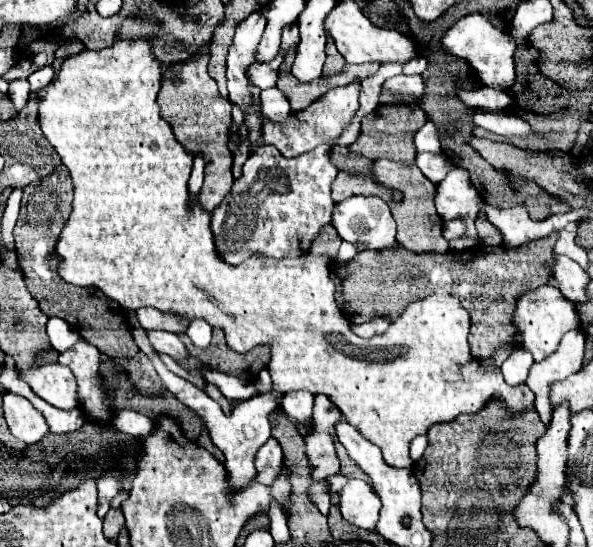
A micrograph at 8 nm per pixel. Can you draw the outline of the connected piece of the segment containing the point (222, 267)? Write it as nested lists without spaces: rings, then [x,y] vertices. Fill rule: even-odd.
[[[126,16],[122,20],[122,30],[120,30],[120,38],[104,48],[104,50],[82,50],[80,54],[72,54],[70,58],[64,60],[60,74],[56,76],[56,80],[46,86],[44,90],[38,92],[38,96],[42,96],[40,102],[40,128],[44,132],[44,136],[48,138],[48,142],[56,148],[56,152],[60,154],[64,166],[70,170],[72,176],[72,184],[74,184],[74,202],[72,202],[72,214],[68,218],[68,222],[64,224],[60,236],[58,236],[58,244],[56,244],[56,254],[58,254],[58,274],[64,282],[72,284],[72,286],[82,286],[82,288],[98,288],[100,292],[104,292],[110,300],[118,302],[122,308],[126,310],[136,310],[140,306],[152,306],[158,308],[162,312],[170,312],[170,314],[178,314],[184,316],[186,320],[196,320],[202,318],[206,320],[210,326],[224,330],[226,334],[226,342],[232,350],[236,352],[248,352],[256,346],[268,346],[272,352],[270,358],[270,376],[274,378],[272,386],[274,390],[286,394],[292,390],[308,390],[314,396],[316,394],[326,394],[344,414],[346,420],[350,420],[350,424],[354,424],[358,428],[358,432],[374,442],[380,450],[384,460],[390,466],[396,468],[410,468],[412,460],[408,460],[408,448],[410,442],[420,436],[426,434],[430,430],[430,426],[434,424],[444,424],[450,422],[454,418],[458,418],[460,414],[474,414],[478,410],[482,410],[486,404],[498,400],[500,404],[506,406],[506,410],[510,414],[522,414],[528,410],[534,410],[534,392],[526,386],[510,386],[504,382],[500,368],[486,368],[480,360],[474,360],[474,356],[470,356],[470,346],[468,346],[468,330],[470,330],[470,316],[466,312],[466,308],[462,308],[462,302],[454,296],[426,296],[422,300],[416,300],[412,304],[408,304],[406,312],[384,332],[372,338],[360,338],[352,332],[350,322],[344,318],[344,314],[340,312],[340,308],[336,308],[336,300],[334,300],[334,282],[330,280],[328,274],[328,264],[330,260],[326,256],[318,256],[314,258],[312,254],[306,254],[306,258],[286,258],[286,260],[266,260],[264,256],[252,256],[250,260],[238,264],[238,266],[230,266],[226,262],[222,262],[222,258],[218,256],[216,244],[214,244],[214,234],[210,232],[210,216],[212,212],[206,212],[202,208],[202,204],[198,204],[198,194],[192,196],[190,188],[188,188],[188,178],[192,172],[192,152],[186,152],[186,148],[182,148],[182,144],[174,138],[170,124],[166,120],[162,120],[158,104],[156,104],[156,96],[160,92],[162,86],[162,64],[154,58],[152,54],[152,46],[150,46],[150,36],[154,36],[158,32],[162,24],[154,22],[154,20],[144,20],[138,16]]]

